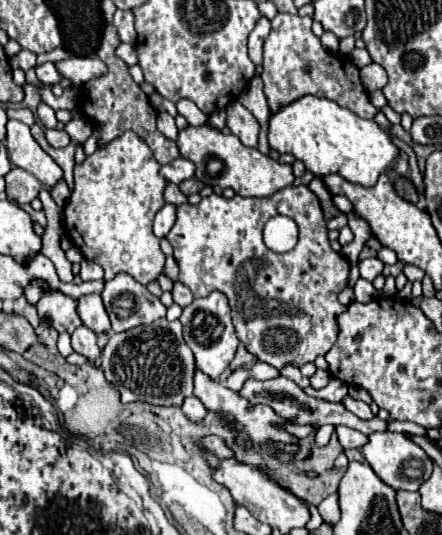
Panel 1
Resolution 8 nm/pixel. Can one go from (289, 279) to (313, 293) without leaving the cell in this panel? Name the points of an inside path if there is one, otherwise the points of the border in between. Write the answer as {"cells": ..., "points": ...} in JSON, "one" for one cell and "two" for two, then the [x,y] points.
{"cells":"one","points":[[299,292]]}

